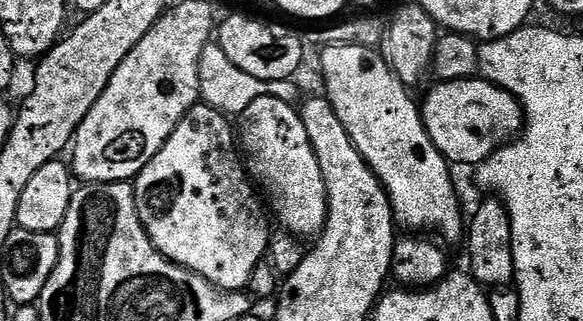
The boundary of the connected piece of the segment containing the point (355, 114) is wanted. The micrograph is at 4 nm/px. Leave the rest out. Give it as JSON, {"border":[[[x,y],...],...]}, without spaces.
{"border":[[[325,46],[320,53],[320,74],[324,77],[324,90],[330,105],[342,120],[342,128],[350,136],[354,148],[378,176],[392,205],[393,219],[408,232],[440,230],[460,218],[460,202],[456,199],[456,186],[452,183],[450,163],[440,155],[430,140],[420,119],[418,102],[411,98],[405,86],[386,64],[379,49],[370,46]]]}

